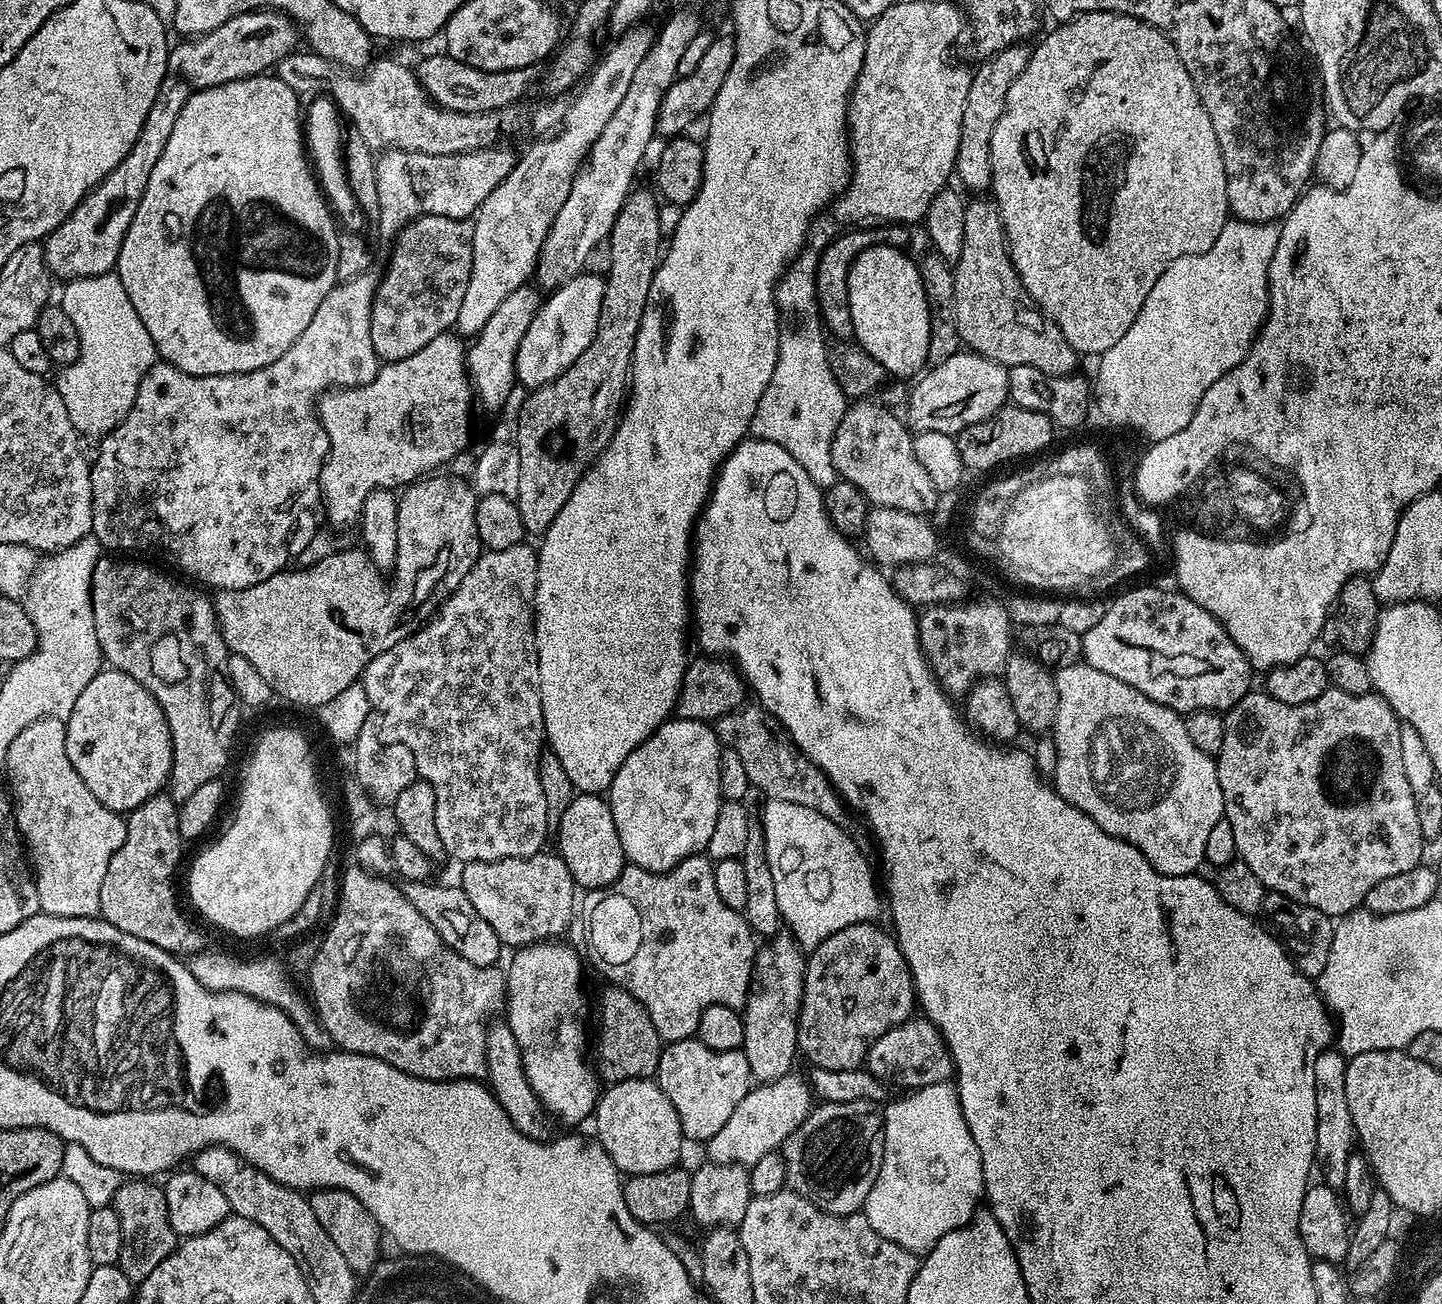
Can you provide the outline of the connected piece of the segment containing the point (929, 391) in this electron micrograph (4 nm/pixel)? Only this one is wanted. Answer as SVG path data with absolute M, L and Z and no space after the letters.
M971 350L956 351L941 365L929 367L916 382L906 396L906 420L916 432L956 436L966 426L990 418L1008 400L1008 368Z

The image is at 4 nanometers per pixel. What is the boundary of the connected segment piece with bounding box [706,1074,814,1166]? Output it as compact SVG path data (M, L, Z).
M789 1074L770 1084L757 1083L738 1102L726 1126L706 1142L707 1159L713 1164L742 1164L751 1166L762 1154L777 1151L794 1130L807 1118L814 1107L811 1087L803 1075Z

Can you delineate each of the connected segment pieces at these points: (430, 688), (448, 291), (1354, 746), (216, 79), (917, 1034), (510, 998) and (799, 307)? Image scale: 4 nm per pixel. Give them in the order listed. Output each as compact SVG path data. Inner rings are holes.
M521 542L514 546L509 546L506 550L487 550L481 551L480 557L474 562L474 566L470 566L470 570L466 574L466 578L462 578L462 582L448 595L448 599L440 605L438 611L423 626L416 629L411 636L408 636L402 642L398 642L390 650L386 650L382 654L378 654L366 666L362 677L362 685L366 694L369 696L371 711L377 716L380 715L382 723L388 727L387 735L393 741L410 749L410 754L414 754L414 766L416 767L417 777L426 782L430 782L430 786L434 790L434 798L436 799L436 809L434 810L434 822L438 822L438 838L442 838L442 846L445 853L449 857L460 860L459 862L467 862L469 860L481 860L482 862L490 862L491 860L501 860L502 858L526 858L532 856L535 852L541 851L545 847L544 839L550 835L548 819L546 818L546 797L542 795L542 782L540 781L540 771L538 770L538 758L546 744L544 735L544 719L542 718L542 698L540 697L540 683L538 682L538 650L536 649L536 622L534 619L534 605L536 602L536 553L537 549L528 545L528 542Z
M420 216L417 220L412 220L405 228L395 237L396 245L392 248L392 257L388 260L388 269L385 270L384 276L379 277L376 293L372 299L372 309L370 310L370 342L374 342L374 350L381 361L391 362L410 358L422 346L426 346L439 336L445 335L455 325L458 318L458 309L462 306L462 297L466 295L466 286L470 282L470 270L472 269L472 259L474 258L474 223L471 219L465 218L446 218L445 216Z
M1328 687L1326 691L1318 698L1314 698L1314 702L1306 702L1305 704L1283 704L1268 695L1267 691L1260 690L1249 691L1248 695L1243 696L1233 708L1229 708L1224 716L1224 737L1222 738L1222 750L1219 756L1215 757L1216 773L1218 774L1218 786L1222 786L1222 798L1224 799L1224 819L1230 822L1230 827L1234 829L1234 846L1236 847L1236 855L1243 860L1246 866L1250 866L1250 870L1254 870L1254 875L1258 877L1258 882L1262 882L1268 892L1277 892L1279 896L1290 898L1299 904L1310 906L1314 910L1318 910L1322 914L1333 918L1343 918L1350 912L1355 912L1363 905L1364 895L1369 892L1373 886L1378 886L1378 882L1382 882L1382 878L1394 878L1394 874L1402 874L1405 870L1414 870L1421 867L1424 856L1424 847L1426 841L1422 834L1422 829L1418 824L1418 806L1416 805L1417 793L1412 791L1409 779L1406 778L1405 767L1402 766L1402 745L1400 739L1400 730L1402 721L1396 715L1394 709L1385 702L1382 697L1375 694L1366 696L1355 696L1354 694L1346 694L1342 690L1334 687Z
M253 10L231 16L222 26L210 30L204 36L181 39L181 44L173 43L168 54L166 74L162 78L162 86L158 86L158 95L154 98L154 106L150 106L150 114L146 114L146 122L134 142L132 152L98 187L91 189L84 201L79 204L43 241L44 261L53 277L61 276L61 281L81 280L91 276L101 276L113 271L118 262L118 254L122 250L122 238L126 238L126 230L130 230L130 222L134 222L134 214L138 210L138 202L142 202L142 194L146 190L146 182L150 182L150 174L154 166L158 166L158 158L162 158L162 150L166 150L166 138L174 131L174 122L178 122L178 114L182 114L182 106L194 94L206 90L210 86L222 86L226 82L234 82L242 78L259 76L275 69L282 58L297 51L298 29L283 12L271 10Z
M909 1018L905 1024L894 1026L894 1030L886 1030L886 1034L882 1034L882 1038L878 1038L874 1042L874 1046L870 1046L866 1061L866 1071L874 1078L878 1078L881 1084L885 1086L893 1084L896 1088L904 1088L900 1090L915 1090L942 1084L953 1079L952 1055L948 1049L948 1043L942 1038L940 1029L935 1028L927 1018L916 1019Z
M541 942L539 944L525 944L523 948L515 949L511 953L512 961L506 967L506 1019L510 1026L510 1034L514 1034L514 1042L518 1044L520 1057L522 1058L522 1066L526 1078L530 1082L530 1086L534 1090L534 1094L540 1100L545 1112L553 1121L561 1120L564 1124L580 1124L584 1119L591 1117L596 1110L596 1101L602 1095L602 1084L596 1074L596 1069L590 1063L590 1056L584 1051L589 1051L590 1036L584 1033L584 1015L588 1012L588 1000L584 997L584 968L580 965L580 956L572 948L560 944L564 942Z
M805 247L784 270L776 282L776 306L782 316L778 362L770 374L770 386L758 402L758 410L750 425L757 440L774 442L810 474L821 490L837 479L832 443L842 422L849 401L846 399L834 364L828 361L826 329L821 323L819 304L816 301L815 270L818 266L817 249Z

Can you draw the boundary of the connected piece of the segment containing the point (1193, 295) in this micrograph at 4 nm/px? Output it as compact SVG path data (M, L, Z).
M1232 218L1222 226L1222 234L1218 234L1218 239L1214 241L1214 246L1210 246L1210 250L1202 254L1183 256L1178 258L1178 262L1170 262L1170 266L1166 266L1162 278L1154 282L1154 290L1146 294L1146 302L1142 302L1138 310L1138 318L1134 318L1134 326L1130 326L1130 330L1126 330L1126 334L1122 334L1122 338L1118 338L1114 346L1110 346L1110 350L1099 353L1100 365L1096 368L1096 384L1094 380L1094 404L1095 407L1096 404L1100 407L1101 414L1110 423L1121 424L1124 428L1133 428L1134 431L1141 432L1146 438L1145 441L1148 442L1170 438L1170 434L1178 434L1178 430L1186 427L1186 422L1194 418L1194 410L1198 410L1198 402L1202 402L1202 394L1206 394L1206 390L1210 390L1210 386L1214 386L1214 382L1218 382L1222 374L1234 370L1234 366L1244 361L1256 340L1256 335L1260 333L1260 327L1264 325L1264 319L1268 316L1268 271L1279 237L1280 229L1275 223L1255 224Z

